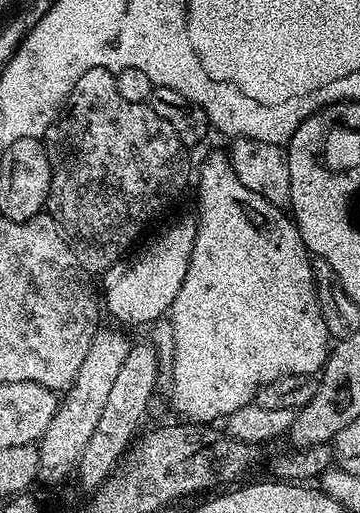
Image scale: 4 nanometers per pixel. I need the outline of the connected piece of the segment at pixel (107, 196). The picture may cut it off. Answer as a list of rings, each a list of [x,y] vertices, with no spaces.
[[[92,69],[87,71],[73,84],[73,90],[69,92],[69,97],[62,105],[57,120],[50,125],[46,131],[43,142],[46,149],[47,159],[50,163],[50,189],[48,204],[53,209],[52,212],[59,218],[59,224],[66,234],[72,238],[71,248],[77,257],[77,262],[81,264],[82,269],[90,275],[103,275],[112,265],[118,264],[121,257],[129,249],[129,244],[141,233],[141,228],[152,219],[156,213],[161,213],[177,196],[181,193],[181,188],[185,185],[185,153],[186,146],[181,144],[179,135],[175,135],[175,130],[164,120],[155,115],[155,111],[149,104],[140,105],[139,103],[127,103],[123,95],[119,95],[119,87],[114,70],[111,69]]]

